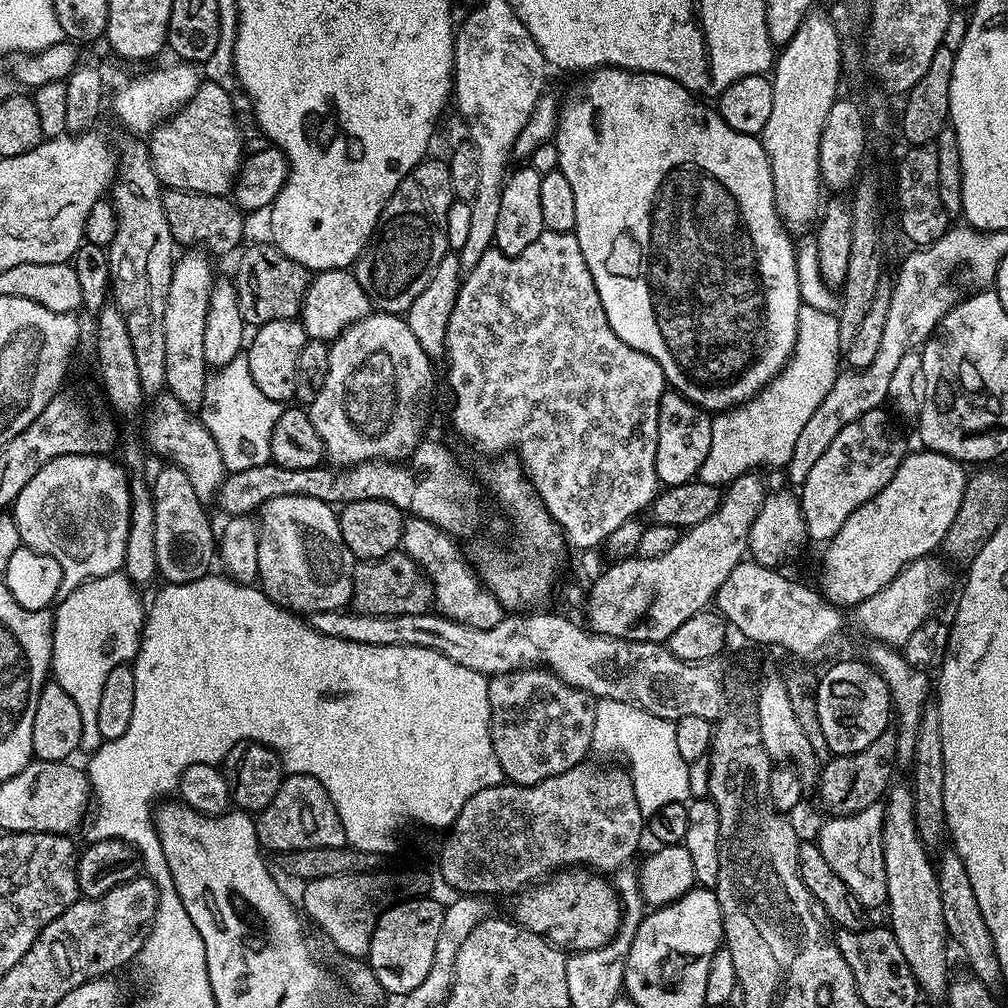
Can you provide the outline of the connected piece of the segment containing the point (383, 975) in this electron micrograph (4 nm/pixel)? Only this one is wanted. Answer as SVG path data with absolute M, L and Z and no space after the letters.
M409 898L399 901L386 909L374 926L374 934L368 939L368 955L366 962L372 968L374 978L378 978L381 989L385 993L393 992L397 998L408 995L414 986L419 986L426 978L426 973L434 963L434 949L438 946L438 934L442 930L442 918L445 905L433 898Z

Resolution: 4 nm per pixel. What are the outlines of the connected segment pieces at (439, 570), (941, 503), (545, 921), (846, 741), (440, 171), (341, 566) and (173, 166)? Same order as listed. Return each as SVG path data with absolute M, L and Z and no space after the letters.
M408 516L404 522L404 538L402 541L402 551L411 558L418 568L424 571L425 576L432 583L432 599L435 611L440 615L450 618L454 622L462 622L462 626L474 626L477 630L490 630L490 626L498 626L506 614L506 609L500 605L498 598L490 594L490 590L480 581L476 575L476 569L466 557L460 553L457 541L444 532L434 522L423 520L417 516Z
M909 451L888 485L858 506L842 522L842 530L827 541L826 547L838 554L834 564L838 564L842 590L872 590L872 594L878 594L906 565L933 555L943 545L946 530L950 530L958 506L962 506L969 473L961 461L946 454L919 451Z
M592 870L557 871L551 878L523 889L515 900L515 923L569 953L594 950L610 942L620 925L620 898L611 879Z
M863 659L844 660L841 664L836 664L833 668L828 668L819 677L817 686L817 708L818 719L822 726L822 731L829 743L829 750L832 754L845 758L854 755L858 750L866 750L878 734L889 731L890 717L893 715L893 705L891 694L883 678Z
M432 159L421 160L418 166L414 166L414 170L410 170L410 174L406 174L406 178L402 178L390 202L386 202L376 223L376 229L372 231L372 237L368 239L368 244L364 247L364 253L357 258L354 265L362 290L366 290L366 294L379 311L393 314L407 313L414 298L418 298L418 294L422 294L422 290L426 290L426 286L430 286L430 282L437 279L436 271L439 270L444 255L449 255L446 214L450 214L450 206L454 199L450 186L450 170L443 159Z
M282 495L261 506L258 523L258 582L272 601L298 614L339 611L351 603L356 559L342 537L333 505L304 495Z
M201 83L183 108L152 129L147 141L148 153L152 156L154 174L158 174L165 189L177 188L211 196L231 193L246 156L240 124L232 109L232 97L233 93L221 86Z

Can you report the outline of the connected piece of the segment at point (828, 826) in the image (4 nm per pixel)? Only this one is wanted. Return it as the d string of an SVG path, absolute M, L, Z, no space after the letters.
M884 805L866 806L852 816L833 816L825 819L820 828L820 837L814 843L822 850L822 858L830 862L834 874L846 882L850 894L858 898L860 907L883 909L888 903L886 890L886 862L884 861Z

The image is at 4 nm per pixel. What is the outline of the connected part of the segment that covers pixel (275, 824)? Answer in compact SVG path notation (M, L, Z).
M285 775L278 786L278 792L266 806L255 817L256 833L261 845L265 849L273 848L277 854L283 854L290 850L311 850L313 846L345 846L348 844L346 830L342 830L342 818L338 818L338 810L334 810L334 802L330 802L330 794L318 782L309 776Z

